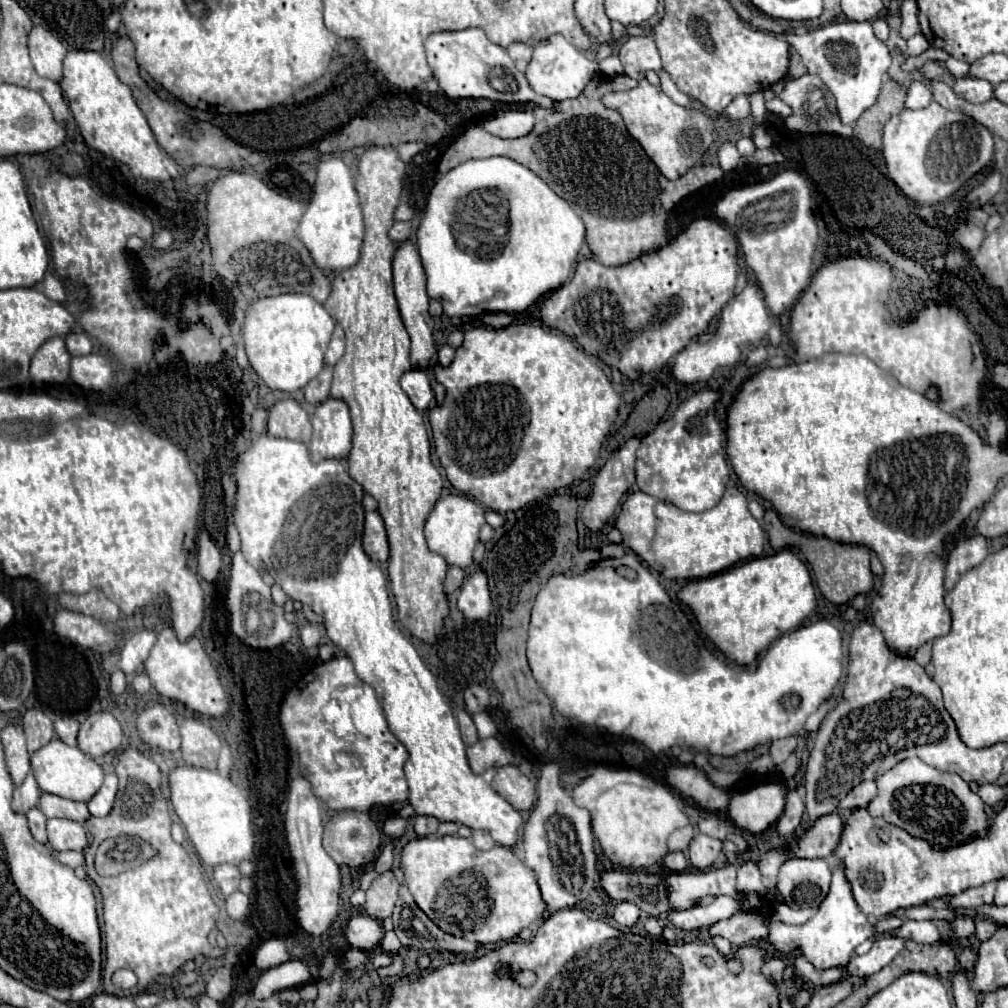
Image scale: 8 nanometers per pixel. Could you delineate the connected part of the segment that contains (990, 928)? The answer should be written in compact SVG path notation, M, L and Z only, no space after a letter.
M977 918L977 920L975 920L975 926L977 926L977 938L979 938L979 940L989 940L989 938L995 934L995 930L999 928L997 924L987 922L985 918Z

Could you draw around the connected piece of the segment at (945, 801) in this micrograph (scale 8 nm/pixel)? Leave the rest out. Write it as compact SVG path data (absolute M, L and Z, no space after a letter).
M907 758L907 760L899 762L897 766L893 766L891 770L887 770L885 774L877 776L875 782L877 782L877 796L867 806L869 814L873 814L875 818L885 818L887 822L907 830L909 834L913 834L917 838L929 840L939 848L961 844L973 834L983 836L987 832L987 814L985 814L983 800L977 794L973 794L969 790L969 784L957 774L947 774L937 768L931 768L931 766L923 764L919 758Z

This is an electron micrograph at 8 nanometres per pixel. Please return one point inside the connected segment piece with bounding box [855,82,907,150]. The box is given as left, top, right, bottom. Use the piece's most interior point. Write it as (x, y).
(869, 128)

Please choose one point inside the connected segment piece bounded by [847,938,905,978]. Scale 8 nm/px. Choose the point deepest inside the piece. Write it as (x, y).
(884, 950)

